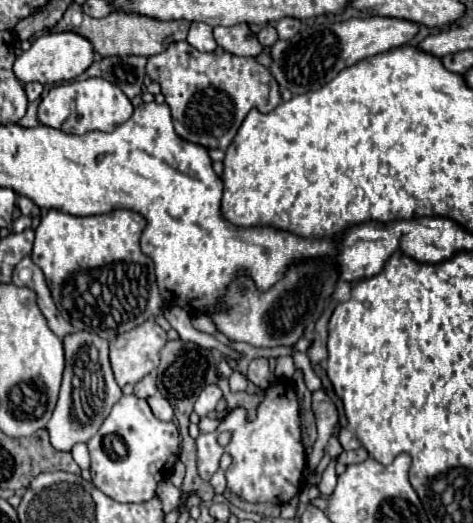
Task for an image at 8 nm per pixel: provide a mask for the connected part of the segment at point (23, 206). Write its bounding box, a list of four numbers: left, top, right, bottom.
[18,195,40,217]

